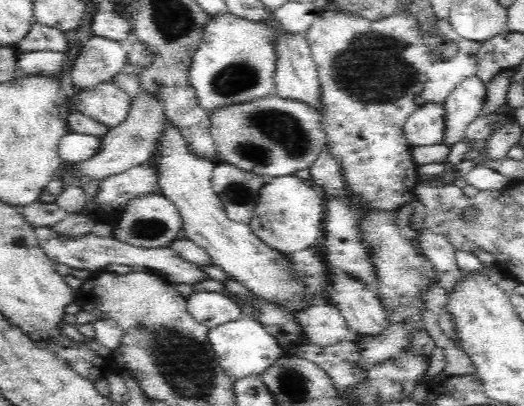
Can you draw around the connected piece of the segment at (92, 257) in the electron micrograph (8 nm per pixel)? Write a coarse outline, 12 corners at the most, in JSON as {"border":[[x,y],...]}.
{"border":[[32,226],[56,265],[103,273],[110,263],[171,284],[210,274],[174,247],[135,247],[92,231]]}

